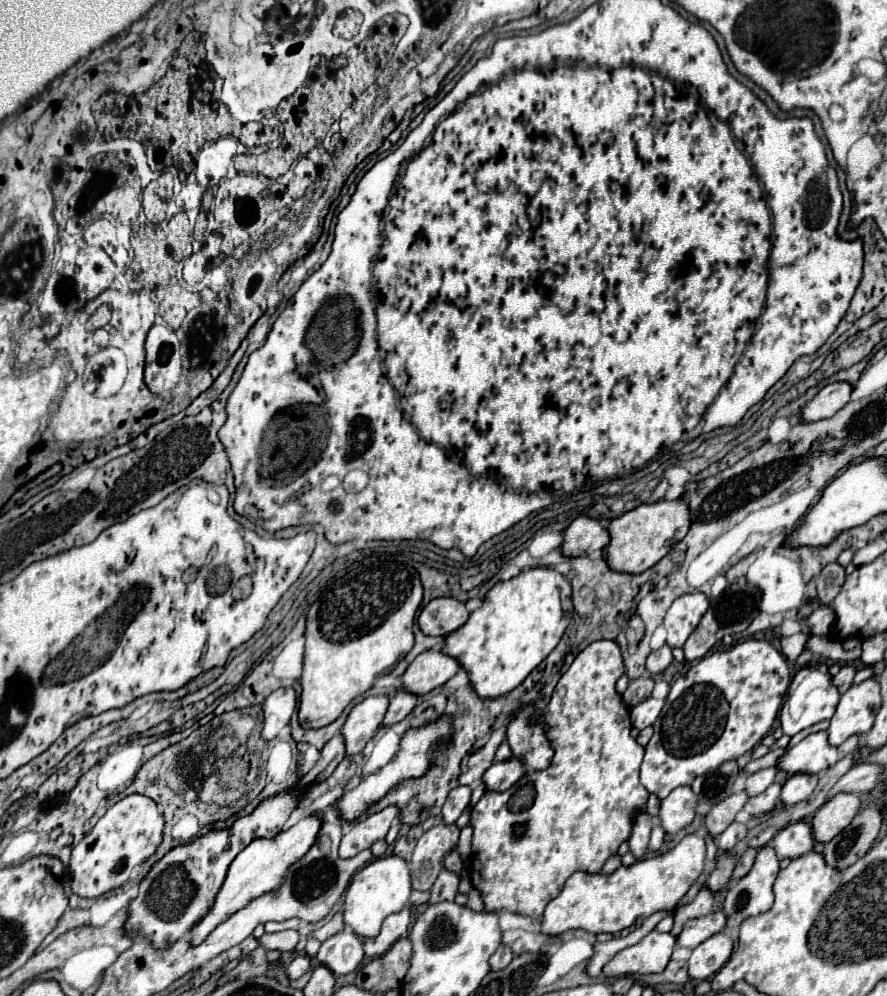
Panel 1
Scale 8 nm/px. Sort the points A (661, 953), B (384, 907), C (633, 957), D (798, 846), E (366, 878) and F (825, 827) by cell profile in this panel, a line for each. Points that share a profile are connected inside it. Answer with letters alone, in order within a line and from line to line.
A C
B E
D
F

